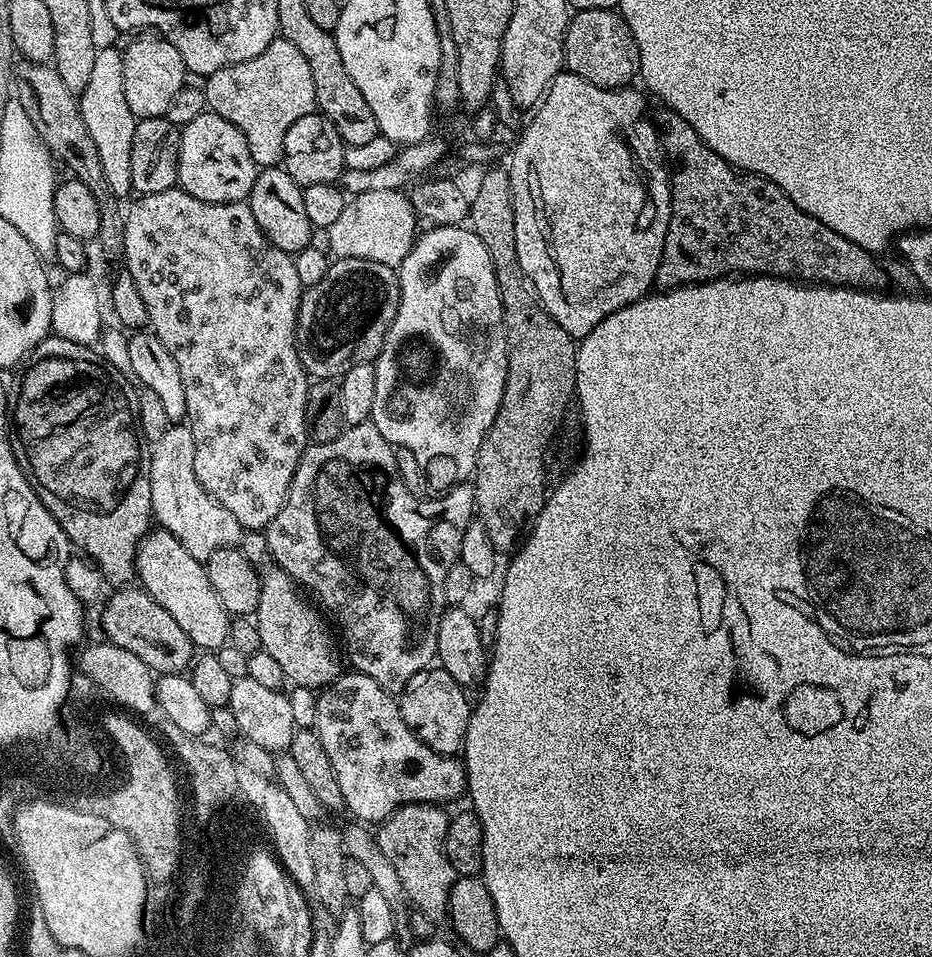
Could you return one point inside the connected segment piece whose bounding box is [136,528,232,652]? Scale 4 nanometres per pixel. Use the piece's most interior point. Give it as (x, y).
(171, 575)

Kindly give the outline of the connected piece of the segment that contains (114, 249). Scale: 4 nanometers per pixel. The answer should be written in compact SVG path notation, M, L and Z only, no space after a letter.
M19 61L14 70L16 83L16 98L22 102L30 120L34 122L39 132L40 140L47 146L53 157L62 160L69 172L84 186L89 187L94 194L94 200L99 206L99 234L97 245L106 256L121 257L125 248L125 211L120 206L121 201L106 180L105 170L102 167L102 158L98 148L86 129L85 119L80 112L79 99L69 87L58 78L55 67L46 62Z

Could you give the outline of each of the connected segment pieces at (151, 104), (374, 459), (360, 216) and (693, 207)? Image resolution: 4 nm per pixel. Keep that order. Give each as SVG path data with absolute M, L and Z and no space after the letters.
M159 34L141 36L141 40L132 40L123 49L126 102L137 120L165 115L174 94L186 87L184 59L175 46Z
M370 422L345 427L341 436L330 442L309 443L298 462L282 510L278 510L275 518L268 523L266 531L268 533L268 554L274 563L282 570L286 570L286 574L290 574L297 584L307 589L325 609L328 607L336 615L336 620L340 623L341 630L344 631L345 644L342 644L342 648L343 651L344 648L348 651L348 660L352 663L349 665L355 671L374 678L374 682L378 682L378 686L382 686L388 692L400 694L407 683L410 682L410 678L427 669L437 659L436 635L438 634L438 622L441 612L446 607L443 586L446 583L447 571L450 570L452 564L457 563L460 555L462 534L466 534L466 526L473 519L476 497L473 489L464 482L457 484L454 488L449 488L443 494L433 495L431 497L433 500L415 496L406 490L406 486L403 485L398 463L395 462L395 452L394 445L386 438L382 438L382 434L378 434L378 430Z
M390 189L357 194L347 201L340 217L328 228L330 254L337 259L362 257L399 267L418 239L416 224L417 214L412 209L411 199L403 191Z
M671 110L660 111L664 112L658 113L657 116L655 113L654 123L660 134L660 147L664 149L664 158L667 167L670 169L670 183L672 185L672 217L670 218L670 226L662 250L662 262L658 266L658 274L656 275L656 284L661 289L683 288L686 284L705 284L707 280L723 280L735 277L737 274L745 276L780 276L784 280L794 280L806 284L827 284L833 288L880 290L885 287L883 284L887 282L888 276L884 273L883 266L876 264L877 257L873 253L867 252L865 248L858 246L854 242L850 242L850 238L842 238L842 234L830 230L830 226L818 222L818 218L798 210L798 206L794 206L794 202L790 202L790 198L774 182L756 176L752 172L741 172L733 164L726 162L726 158L722 158L714 150L710 150L710 146L706 146L706 142L702 142L698 130L694 130L694 126L690 126L690 122L686 122L686 118L682 118Z

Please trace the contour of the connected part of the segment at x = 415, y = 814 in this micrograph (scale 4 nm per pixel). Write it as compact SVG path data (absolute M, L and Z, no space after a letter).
M407 804L394 810L374 828L378 846L398 873L409 905L433 918L439 917L439 912L447 909L451 886L458 877L444 845L450 819L449 813L444 811L438 804Z

